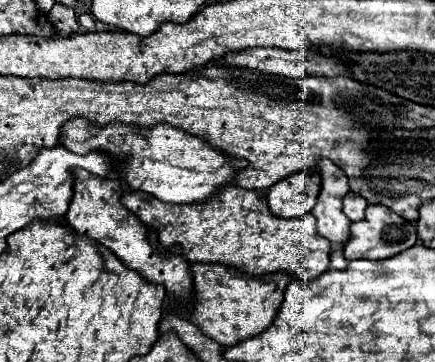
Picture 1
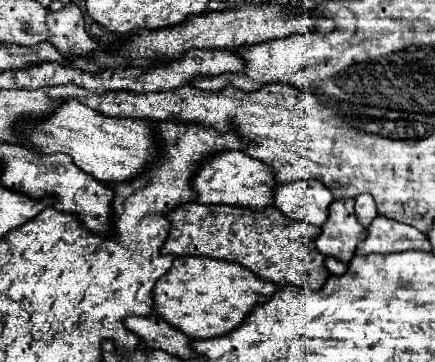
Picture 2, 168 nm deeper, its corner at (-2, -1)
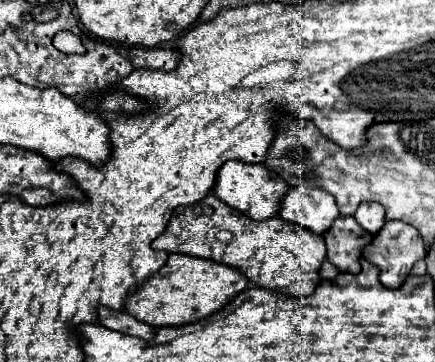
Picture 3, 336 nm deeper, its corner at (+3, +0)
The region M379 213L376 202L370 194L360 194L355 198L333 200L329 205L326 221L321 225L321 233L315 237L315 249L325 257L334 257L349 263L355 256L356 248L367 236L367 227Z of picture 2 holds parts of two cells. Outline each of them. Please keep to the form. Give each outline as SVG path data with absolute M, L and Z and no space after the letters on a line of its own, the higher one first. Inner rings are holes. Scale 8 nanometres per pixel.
M360 194L355 197L355 217L362 227L369 227L370 222L379 215L376 202L370 194Z
M355 198L333 200L329 205L326 221L321 233L315 237L315 249L325 257L334 257L349 263L355 256L356 248L367 236L355 217Z

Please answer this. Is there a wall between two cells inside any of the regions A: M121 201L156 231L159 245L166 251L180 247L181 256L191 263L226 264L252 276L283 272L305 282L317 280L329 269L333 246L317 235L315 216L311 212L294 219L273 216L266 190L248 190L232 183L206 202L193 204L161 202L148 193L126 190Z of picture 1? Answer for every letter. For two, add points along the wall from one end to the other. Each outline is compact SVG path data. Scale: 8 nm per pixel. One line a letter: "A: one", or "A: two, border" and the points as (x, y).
A: one

